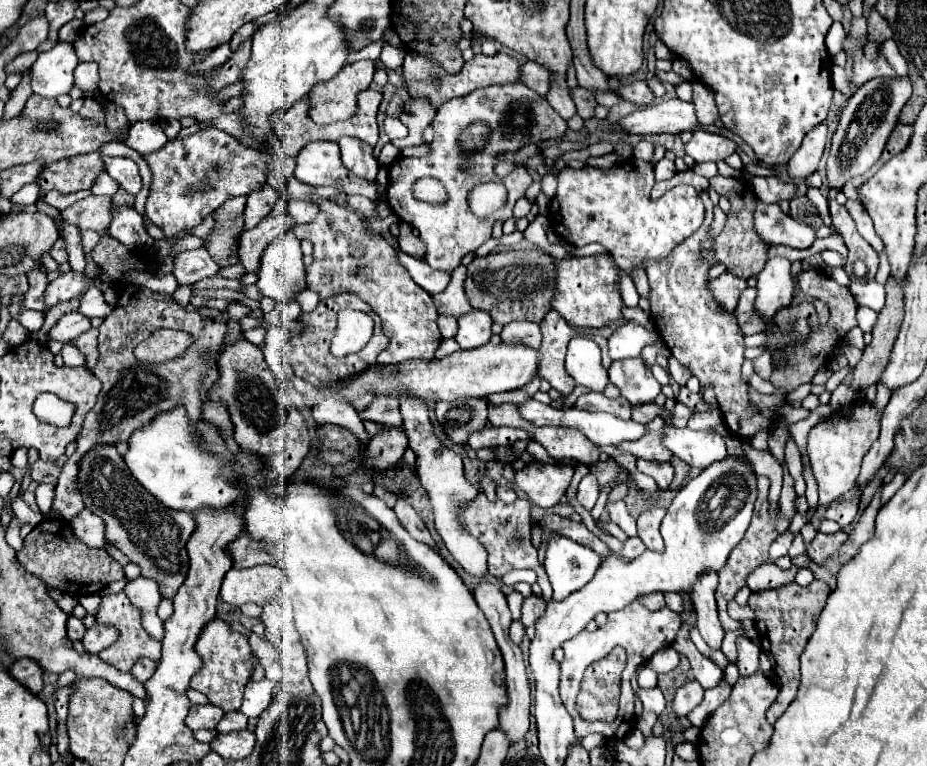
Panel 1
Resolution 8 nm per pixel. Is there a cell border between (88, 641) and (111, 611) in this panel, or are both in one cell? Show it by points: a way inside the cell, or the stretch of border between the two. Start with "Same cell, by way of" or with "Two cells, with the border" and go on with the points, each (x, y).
Two cells, with the border (97, 622), (100, 622), (102, 625), (113, 625), (118, 629), (119, 633), (117, 642), (105, 648), (105, 650), (101, 650), (101, 653), (97, 655)

